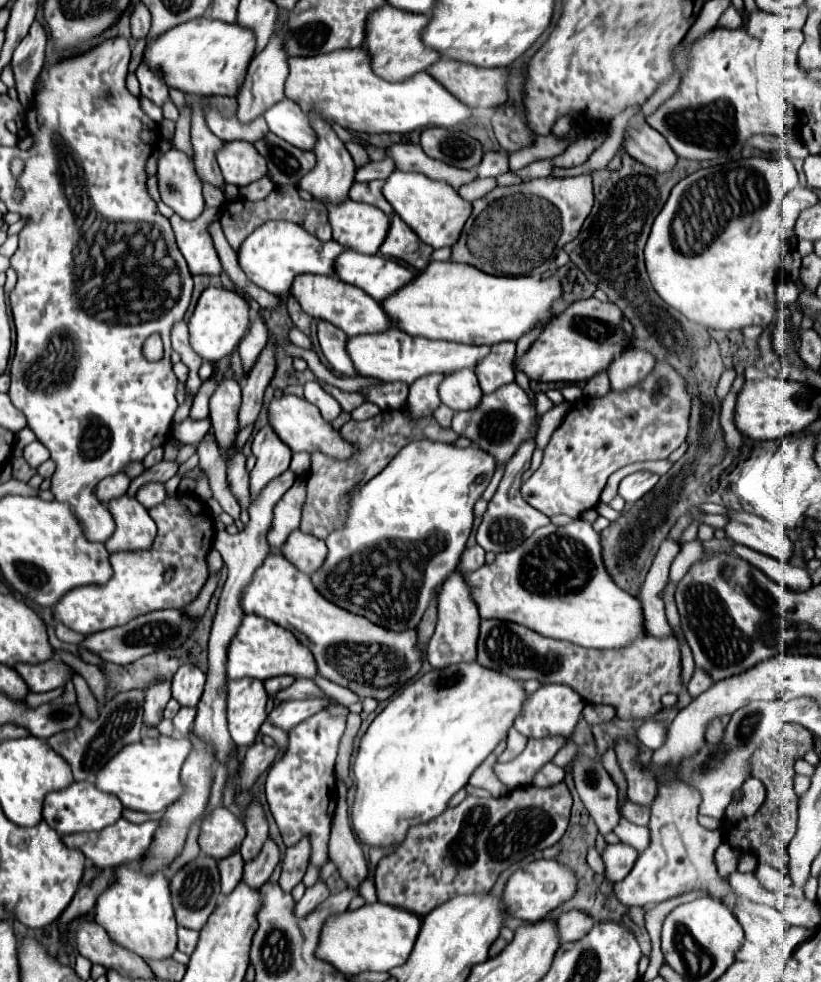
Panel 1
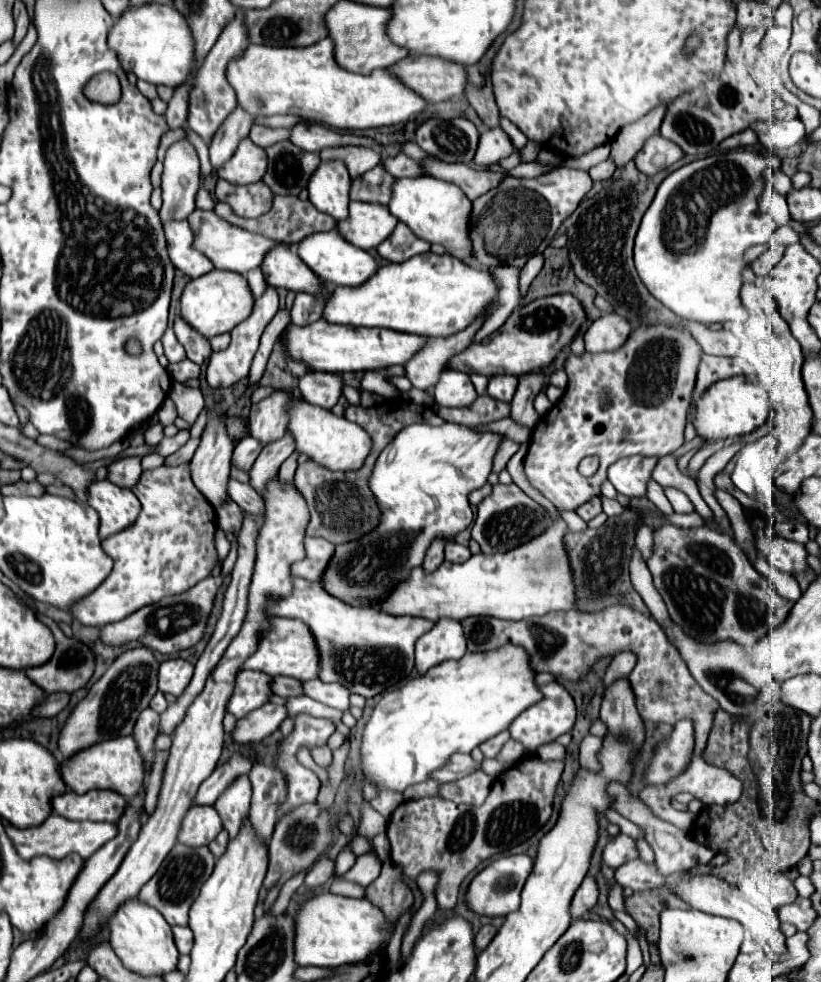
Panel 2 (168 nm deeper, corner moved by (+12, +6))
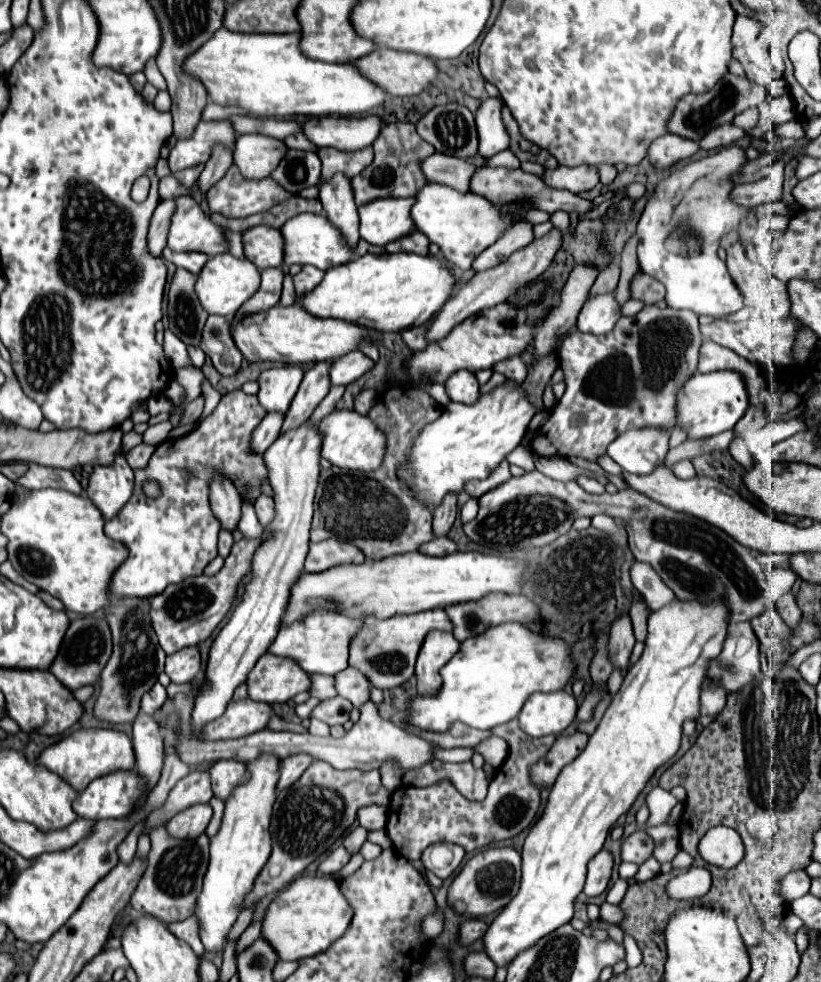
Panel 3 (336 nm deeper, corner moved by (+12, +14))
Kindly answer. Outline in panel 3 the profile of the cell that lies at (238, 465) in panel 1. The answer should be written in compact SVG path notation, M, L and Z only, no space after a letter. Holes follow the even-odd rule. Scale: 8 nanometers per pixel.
M259 495L255 499L255 513L259 517L259 521L265 525L267 521L271 521L271 517L275 515L275 509L273 509L273 499L269 495Z

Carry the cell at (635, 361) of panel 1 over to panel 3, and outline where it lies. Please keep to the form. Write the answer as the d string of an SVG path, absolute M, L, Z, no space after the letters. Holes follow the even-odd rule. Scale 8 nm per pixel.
M611 293L597 295L583 305L577 319L577 327L583 333L607 335L619 321L619 317L621 313L619 313L619 303L615 301L615 297Z

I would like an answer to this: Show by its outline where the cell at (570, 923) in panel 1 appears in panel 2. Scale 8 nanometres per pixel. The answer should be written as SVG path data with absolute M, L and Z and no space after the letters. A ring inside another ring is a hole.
M585 877L585 881L581 883L581 887L577 889L573 903L571 903L571 913L573 919L583 917L599 899L599 885L595 881L595 877Z

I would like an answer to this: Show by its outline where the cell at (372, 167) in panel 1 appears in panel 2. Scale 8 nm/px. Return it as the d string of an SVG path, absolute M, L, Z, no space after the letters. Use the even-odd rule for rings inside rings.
M399 153L397 157L387 159L385 167L393 177L421 177L421 175L427 175L427 173L423 173L423 165L419 165L419 161L411 159L403 153Z

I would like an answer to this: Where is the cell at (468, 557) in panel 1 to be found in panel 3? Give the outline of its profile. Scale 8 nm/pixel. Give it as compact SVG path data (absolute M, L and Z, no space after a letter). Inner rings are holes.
M437 537L437 539L431 539L427 545L423 545L421 553L427 553L427 555L437 555L437 557L443 557L447 553L455 553L459 547L453 539L449 537Z

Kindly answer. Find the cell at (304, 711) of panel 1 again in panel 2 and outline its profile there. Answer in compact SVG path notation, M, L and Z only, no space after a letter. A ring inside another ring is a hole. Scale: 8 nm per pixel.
M267 703L259 709L251 711L243 719L237 719L237 723L231 731L231 737L235 743L241 743L241 745L259 743L265 737L269 737L275 729L279 729L279 725L283 723L285 717L287 717L287 709L283 705Z

